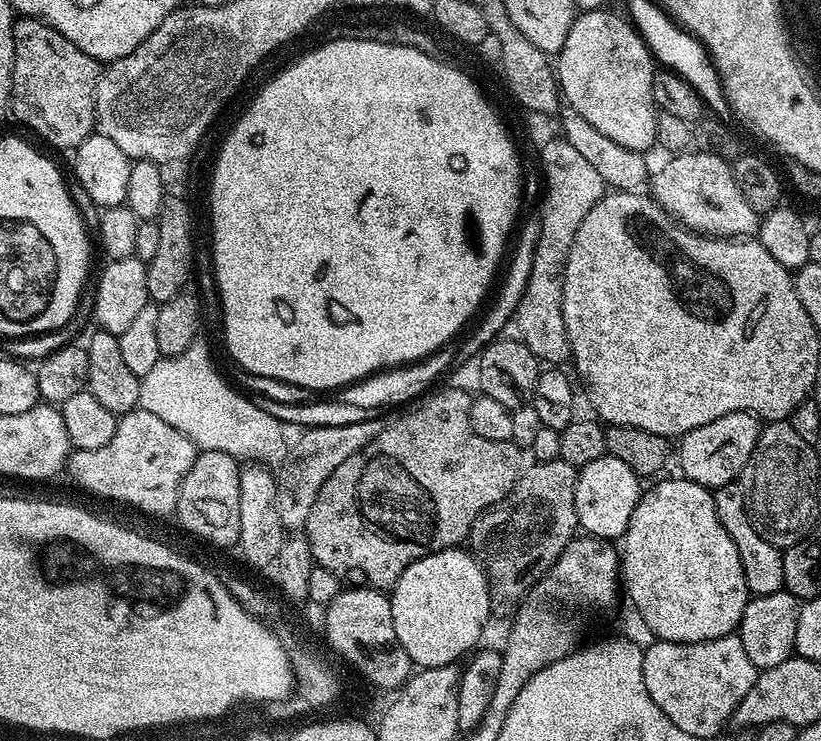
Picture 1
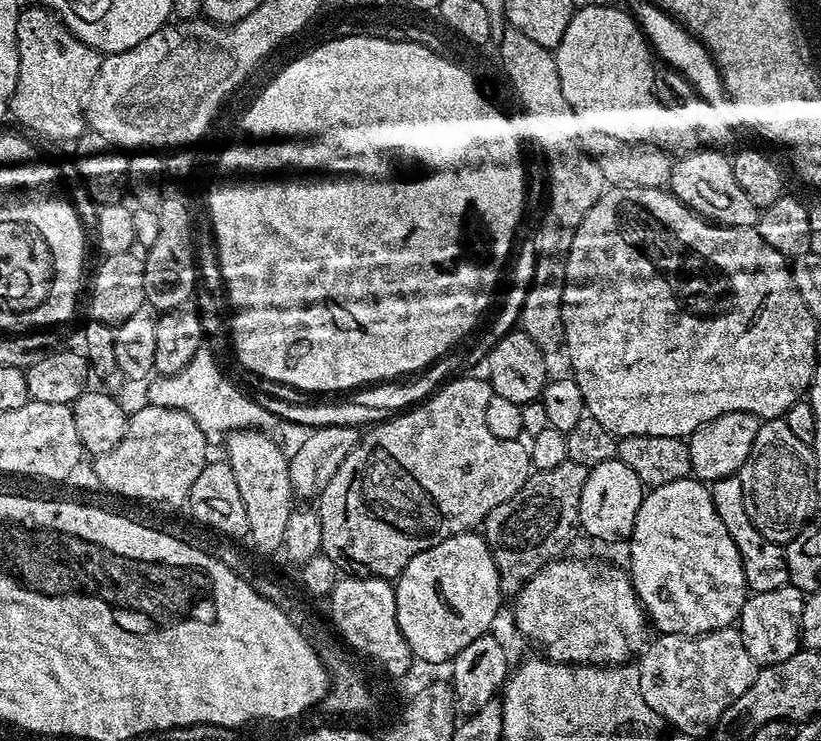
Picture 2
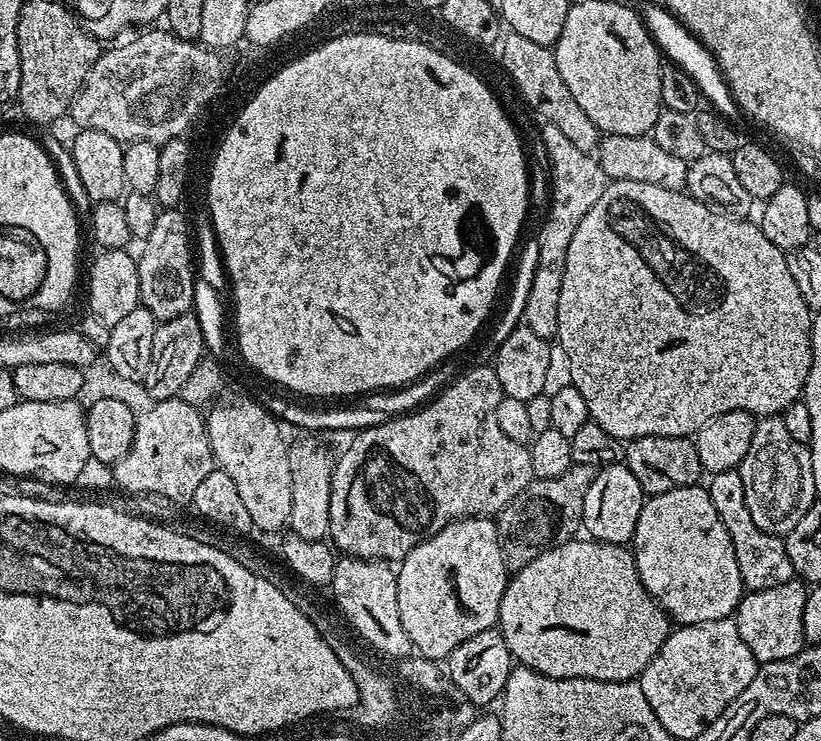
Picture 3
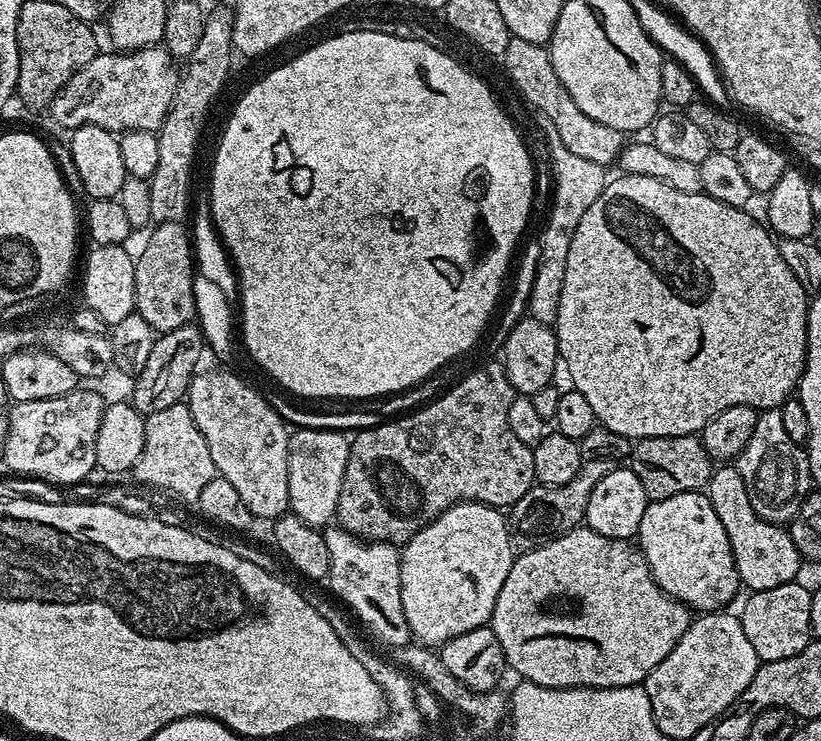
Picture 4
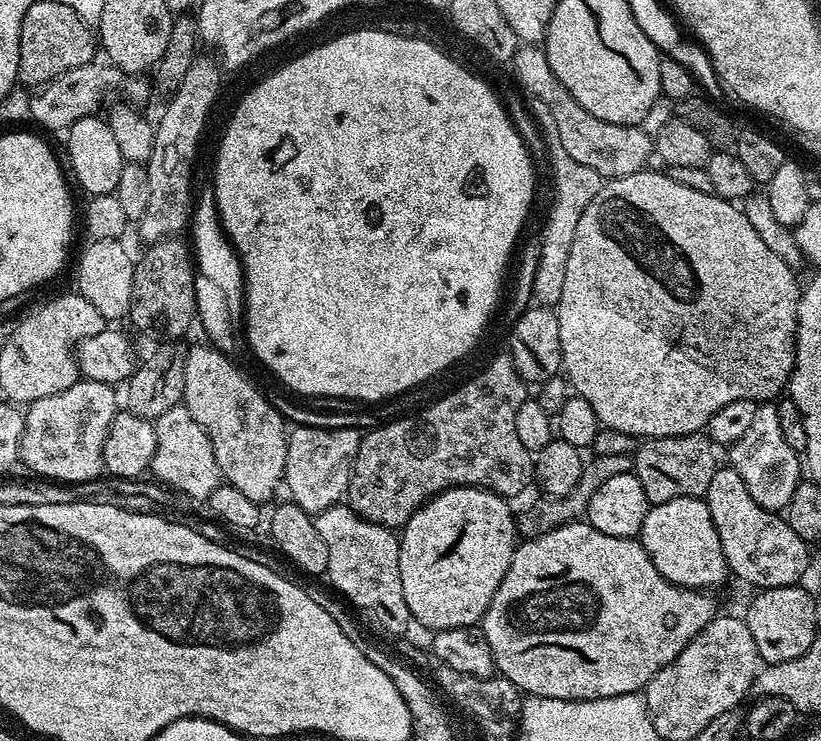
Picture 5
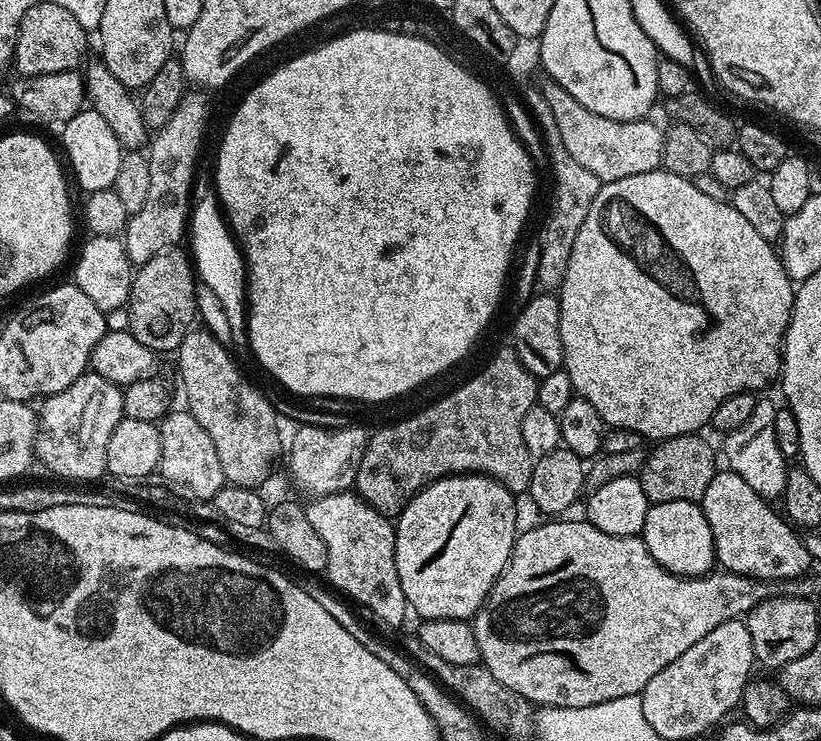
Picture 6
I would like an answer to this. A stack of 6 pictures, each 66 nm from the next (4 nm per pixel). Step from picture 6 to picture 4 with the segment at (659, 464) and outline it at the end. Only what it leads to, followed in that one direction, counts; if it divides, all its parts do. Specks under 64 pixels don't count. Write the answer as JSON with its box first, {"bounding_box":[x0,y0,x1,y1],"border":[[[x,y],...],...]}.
{"bounding_box":[630,435,714,501],"border":[[[699,435],[647,436],[633,443],[630,467],[634,474],[638,474],[638,482],[642,482],[642,490],[646,490],[649,501],[654,501],[670,498],[674,494],[707,489],[714,471],[714,461],[706,454]]]}

